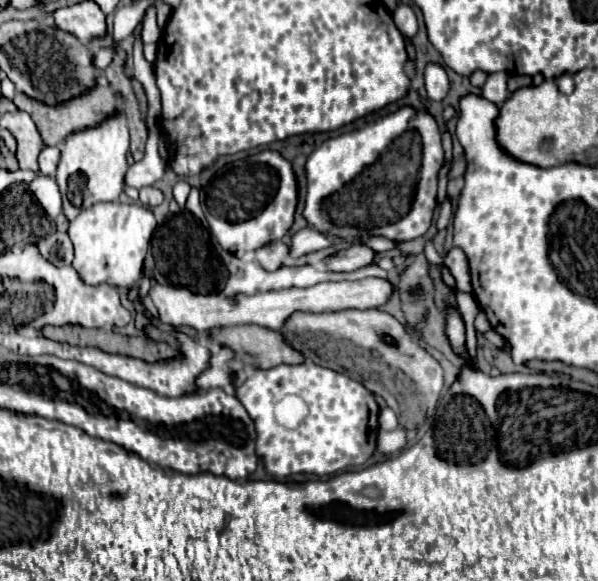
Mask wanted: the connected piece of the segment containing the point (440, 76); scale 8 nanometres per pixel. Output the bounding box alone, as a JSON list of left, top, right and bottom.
[425,62,449,100]

